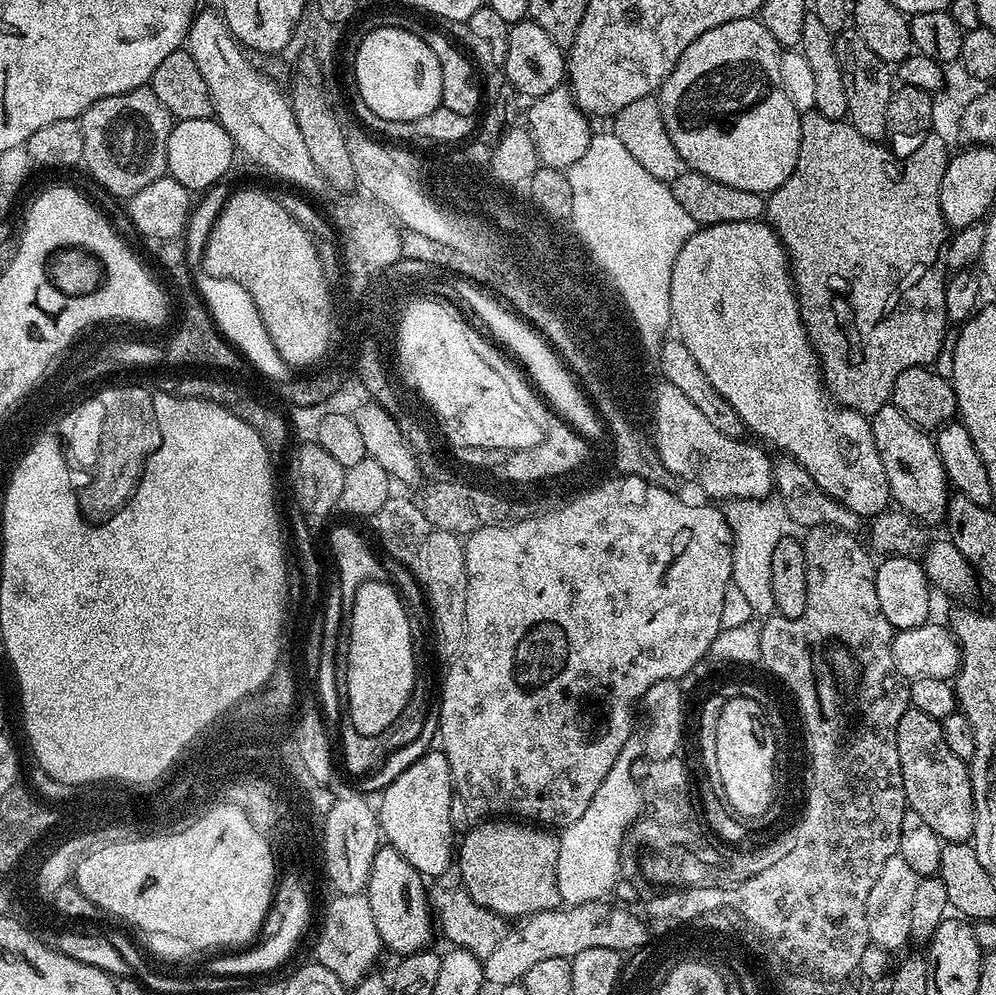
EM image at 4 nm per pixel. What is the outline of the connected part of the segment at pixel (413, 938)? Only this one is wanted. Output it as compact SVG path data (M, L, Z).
M382 846L374 854L374 866L366 869L366 895L370 910L374 914L374 926L378 926L380 943L385 949L396 952L397 957L411 952L422 952L429 947L434 936L434 913L430 903L430 892L424 884L425 877L398 850Z

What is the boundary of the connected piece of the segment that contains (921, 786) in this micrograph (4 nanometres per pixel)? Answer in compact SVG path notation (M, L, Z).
M910 706L902 714L902 718L898 718L896 745L898 746L898 762L900 763L907 807L911 811L917 812L934 829L934 834L940 836L941 841L950 844L963 844L971 841L976 811L974 810L970 768L966 761L958 758L958 754L953 754L950 751L950 746L946 746L946 738L942 738L940 721Z

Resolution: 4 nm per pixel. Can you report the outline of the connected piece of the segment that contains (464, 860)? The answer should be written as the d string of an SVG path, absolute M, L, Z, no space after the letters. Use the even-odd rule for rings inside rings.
M488 818L485 824L476 824L458 844L458 868L465 892L478 906L494 910L494 914L505 918L527 918L540 911L559 909L562 901L558 894L558 850L560 841L555 831L532 822L517 822L512 818Z

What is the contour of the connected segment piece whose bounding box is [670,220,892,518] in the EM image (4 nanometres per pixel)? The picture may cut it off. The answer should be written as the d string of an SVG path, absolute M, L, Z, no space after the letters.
M760 220L750 222L722 222L721 224L710 224L697 227L695 234L678 250L678 258L672 267L670 274L670 310L672 311L672 322L674 332L685 344L686 349L694 356L702 373L709 379L710 385L733 407L734 413L741 420L743 427L752 431L757 441L765 445L773 444L778 453L787 453L789 457L801 464L814 478L814 482L821 488L824 494L831 496L837 503L848 507L863 518L879 516L881 512L889 507L892 491L886 478L886 470L882 466L882 458L878 458L878 446L874 442L872 425L869 417L862 412L855 412L852 408L844 408L837 404L828 395L824 387L820 365L814 359L812 344L808 341L808 335L804 333L804 323L800 317L800 307L796 301L796 288L790 279L790 265L788 263L788 252L781 244L780 239L772 231L771 224Z

